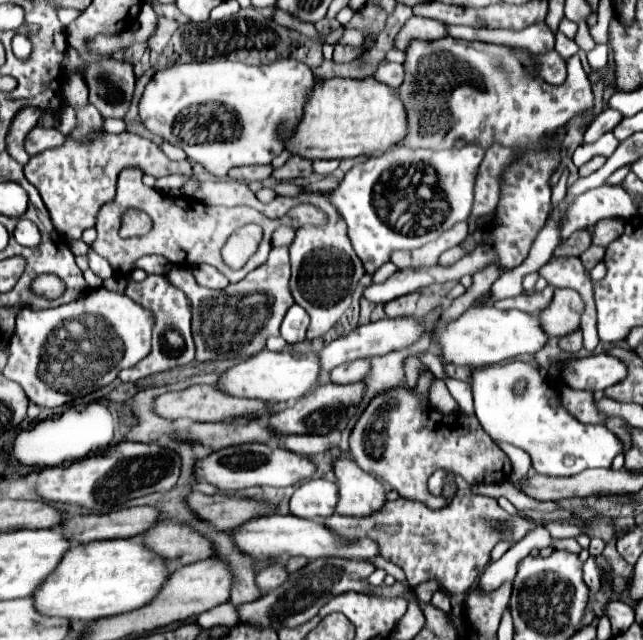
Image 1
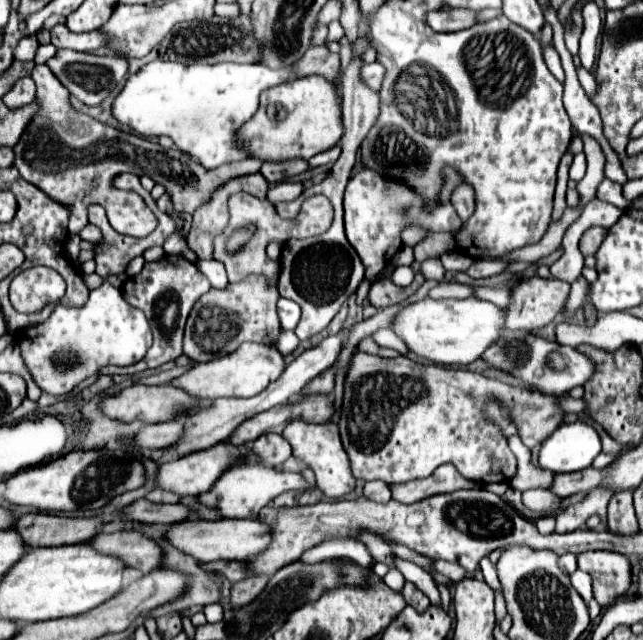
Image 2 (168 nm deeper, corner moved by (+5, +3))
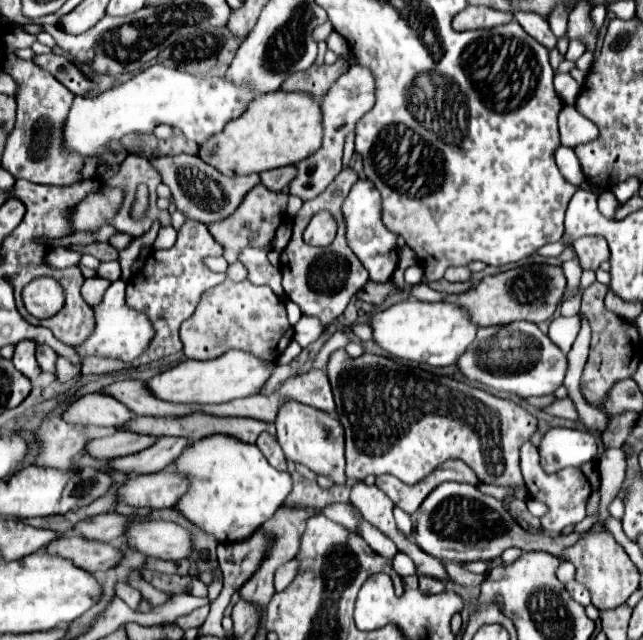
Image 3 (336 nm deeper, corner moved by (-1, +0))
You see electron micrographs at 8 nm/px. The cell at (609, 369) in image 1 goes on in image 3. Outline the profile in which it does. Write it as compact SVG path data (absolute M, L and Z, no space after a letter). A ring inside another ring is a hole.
M522 320L508 326L480 328L474 344L458 360L458 368L474 382L530 398L554 394L556 388L562 386L568 370L568 358L536 324Z

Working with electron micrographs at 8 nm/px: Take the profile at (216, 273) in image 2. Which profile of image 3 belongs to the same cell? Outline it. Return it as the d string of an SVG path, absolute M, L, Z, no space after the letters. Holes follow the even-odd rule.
M234 262L228 266L226 270L226 278L230 278L232 282L240 282L246 278L246 268L240 264L240 262Z

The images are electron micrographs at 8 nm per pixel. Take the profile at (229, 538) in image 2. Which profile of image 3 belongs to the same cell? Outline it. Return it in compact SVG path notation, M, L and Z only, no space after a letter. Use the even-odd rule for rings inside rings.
M132 522L126 530L128 544L152 558L182 560L194 552L194 540L190 530L174 522Z

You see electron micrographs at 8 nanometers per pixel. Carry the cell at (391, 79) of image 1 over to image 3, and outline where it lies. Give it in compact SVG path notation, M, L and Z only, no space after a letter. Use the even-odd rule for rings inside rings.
M350 66L346 74L342 74L328 94L322 98L322 116L324 116L324 140L322 148L298 162L298 176L290 182L290 192L300 196L302 200L312 200L316 198L342 170L342 148L344 148L344 138L348 132L356 128L356 122L374 106L376 94L374 94L374 78L372 72L366 66Z

